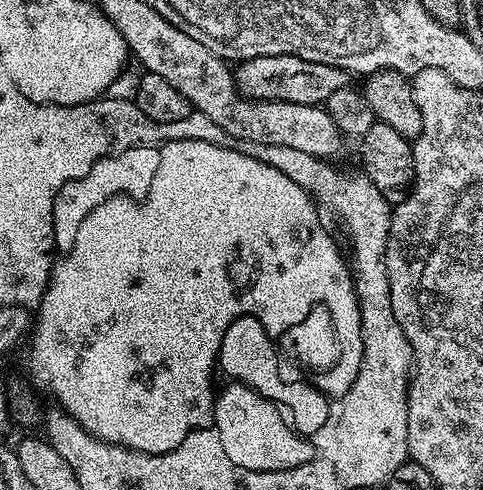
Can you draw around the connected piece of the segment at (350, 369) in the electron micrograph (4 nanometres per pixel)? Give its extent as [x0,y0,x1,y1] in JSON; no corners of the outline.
[25,140,363,456]

